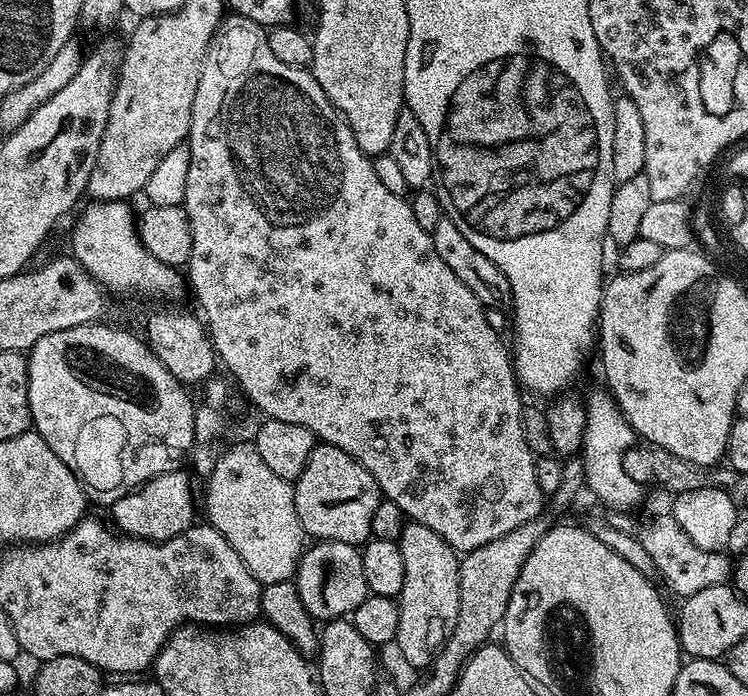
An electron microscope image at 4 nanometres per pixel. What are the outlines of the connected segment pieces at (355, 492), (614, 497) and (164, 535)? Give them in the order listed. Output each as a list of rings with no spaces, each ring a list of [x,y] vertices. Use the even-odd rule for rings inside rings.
[[[317,443],[294,485],[294,506],[305,537],[316,542],[333,540],[360,546],[372,536],[374,510],[378,510],[382,493],[378,482],[374,482],[374,474],[362,462],[350,458],[346,450]]]
[[[601,390],[592,397],[587,397],[586,407],[588,417],[582,455],[586,466],[584,482],[587,491],[592,491],[602,503],[609,504],[612,508],[632,508],[640,500],[642,486],[638,481],[630,478],[627,468],[623,466],[623,456],[628,448],[637,443],[638,437],[607,391]]]
[[[184,470],[163,472],[133,488],[110,505],[111,523],[117,533],[137,536],[140,540],[162,541],[174,538],[197,523],[196,496],[192,493],[192,480]]]

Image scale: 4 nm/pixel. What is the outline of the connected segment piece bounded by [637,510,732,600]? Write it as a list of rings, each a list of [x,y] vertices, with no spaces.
[[[664,510],[654,522],[639,528],[637,536],[642,546],[645,546],[646,554],[649,554],[654,562],[657,573],[661,578],[663,576],[679,599],[692,597],[709,586],[725,584],[731,577],[731,559],[725,553],[706,551],[696,546],[669,511]]]

